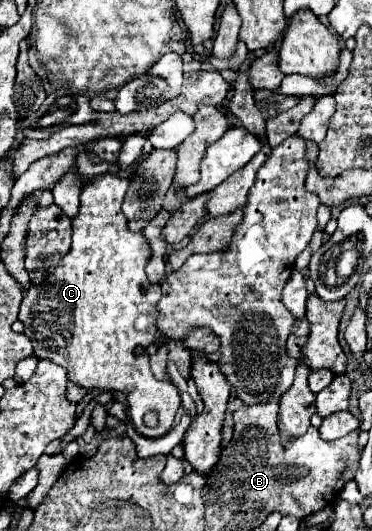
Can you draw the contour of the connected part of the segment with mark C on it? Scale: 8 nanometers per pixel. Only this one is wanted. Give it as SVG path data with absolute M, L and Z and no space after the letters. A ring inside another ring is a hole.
M103 174L95 176L81 192L81 208L77 218L73 220L73 244L71 252L63 256L61 264L45 278L43 284L31 286L25 292L21 302L19 320L23 322L23 334L33 342L35 356L39 360L51 360L61 364L67 370L67 376L77 386L91 390L119 390L127 396L129 418L139 434L147 438L165 436L177 418L177 410L181 406L179 390L169 384L161 382L151 374L149 368L149 354L147 346L155 340L155 316L157 316L157 302L161 298L161 286L151 284L145 274L147 260L151 256L149 244L143 232L135 234L127 226L127 218L121 212L121 204L127 192L129 180ZM147 412L157 412L159 422L155 428L145 426L143 416Z

